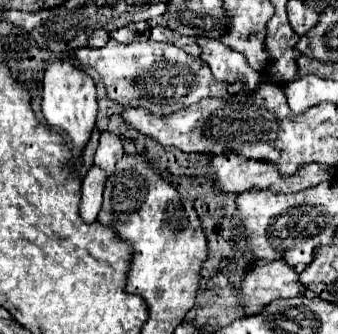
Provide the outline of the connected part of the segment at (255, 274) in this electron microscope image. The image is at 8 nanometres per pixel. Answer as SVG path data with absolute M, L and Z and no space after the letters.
M272 261L268 265L254 265L242 277L238 299L246 315L260 313L274 299L306 295L306 287L298 281L298 273L286 261Z

